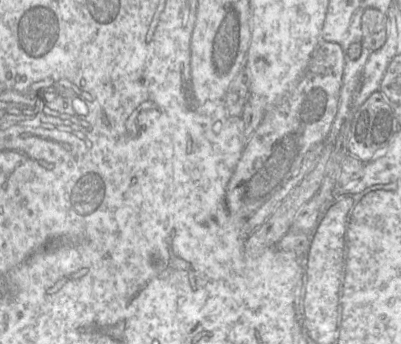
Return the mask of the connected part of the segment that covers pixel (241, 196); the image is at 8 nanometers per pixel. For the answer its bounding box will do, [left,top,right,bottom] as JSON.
[226,41,345,219]

